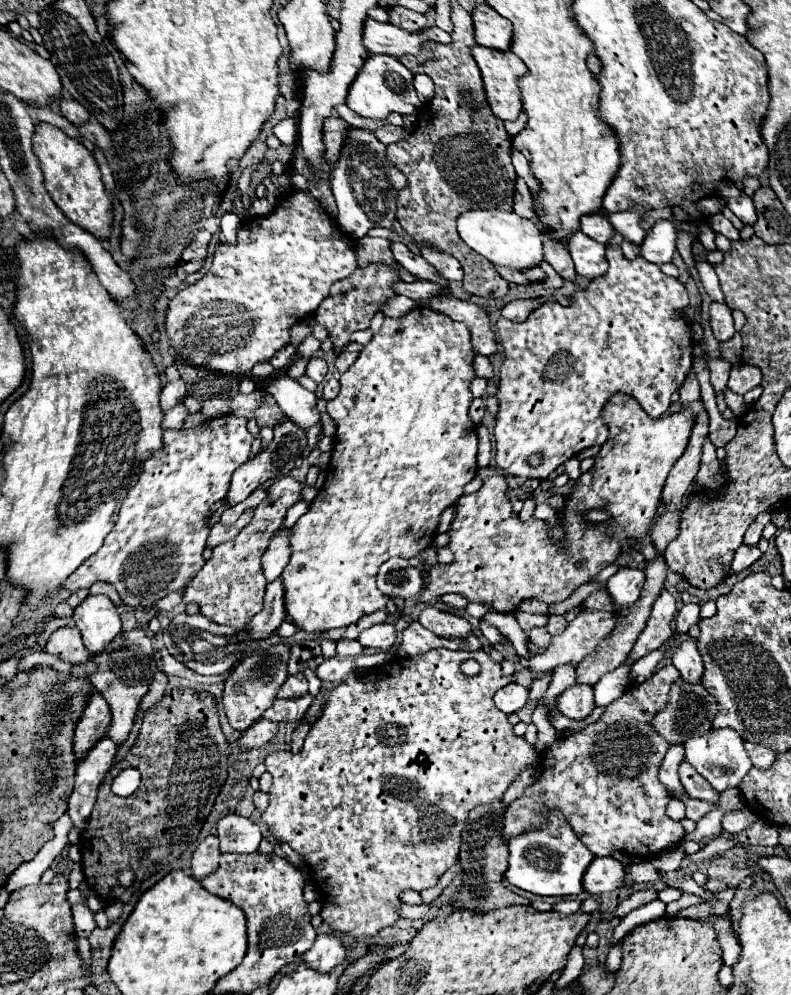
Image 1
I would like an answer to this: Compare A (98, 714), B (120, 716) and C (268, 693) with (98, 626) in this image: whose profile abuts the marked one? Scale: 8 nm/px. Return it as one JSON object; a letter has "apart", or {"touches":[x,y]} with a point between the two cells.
{"A":"apart","B":{"touches":[107,644]},"C":"apart"}

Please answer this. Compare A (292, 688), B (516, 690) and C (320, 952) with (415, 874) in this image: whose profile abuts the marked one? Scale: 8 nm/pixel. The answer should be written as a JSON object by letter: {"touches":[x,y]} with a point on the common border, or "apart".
{"A":"apart","B":{"touches":[493,700]},"C":{"touches":[337,932]}}

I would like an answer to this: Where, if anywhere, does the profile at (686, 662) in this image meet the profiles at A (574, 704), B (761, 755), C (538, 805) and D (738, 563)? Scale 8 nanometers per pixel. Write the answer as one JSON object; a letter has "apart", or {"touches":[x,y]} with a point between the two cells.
{"A":"apart","B":"apart","C":{"touches":[677,670]},"D":"apart"}

